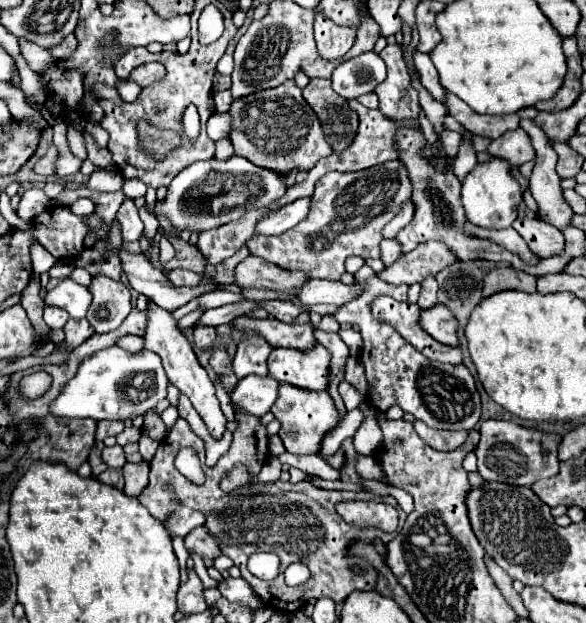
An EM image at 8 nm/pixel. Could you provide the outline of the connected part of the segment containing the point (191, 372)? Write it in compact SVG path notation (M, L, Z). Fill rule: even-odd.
M149 301L149 307L147 307L147 327L145 327L145 335L143 335L143 341L145 341L145 349L147 351L153 351L161 357L163 361L163 369L169 377L169 381L189 397L189 401L193 403L193 407L197 409L197 413L201 415L201 419L205 421L207 429L211 431L213 437L221 437L221 433L225 431L225 415L219 407L219 399L215 395L215 385L211 383L211 379L207 377L207 371L199 365L193 349L191 349L191 343L187 341L187 337L181 333L181 329L177 327L177 319L173 319L173 315L161 307L157 307L155 303Z

